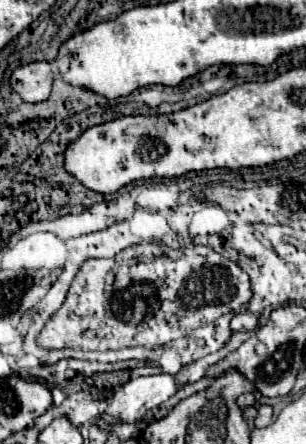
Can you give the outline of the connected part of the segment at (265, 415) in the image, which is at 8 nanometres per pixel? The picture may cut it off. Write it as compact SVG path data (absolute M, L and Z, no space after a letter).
M258 406L258 416L254 420L254 426L264 428L268 424L272 424L272 408L270 406Z

